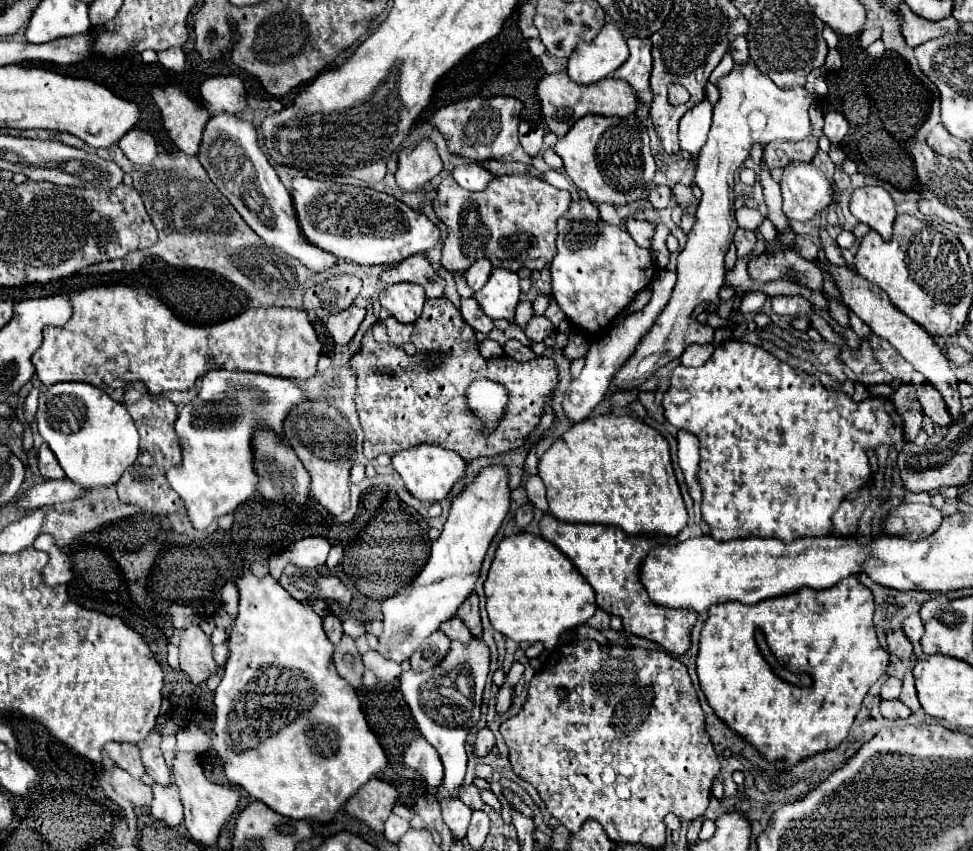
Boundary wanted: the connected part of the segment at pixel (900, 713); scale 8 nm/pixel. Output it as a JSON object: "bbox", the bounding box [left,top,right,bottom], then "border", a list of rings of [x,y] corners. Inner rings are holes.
{"bbox":[880,699,910,719],"border":[[[892,699],[892,701],[880,701],[880,713],[886,719],[898,719],[898,717],[910,717],[910,709],[900,701],[900,699]]]}

